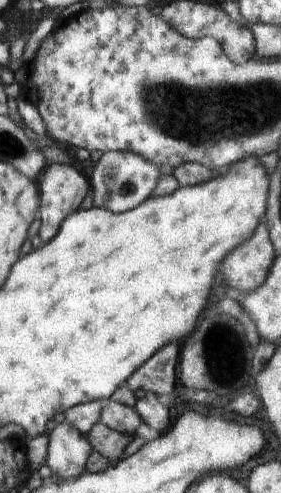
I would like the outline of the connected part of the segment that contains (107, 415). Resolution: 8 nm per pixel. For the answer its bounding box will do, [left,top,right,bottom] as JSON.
[99,399,143,437]

